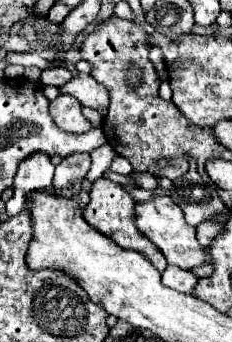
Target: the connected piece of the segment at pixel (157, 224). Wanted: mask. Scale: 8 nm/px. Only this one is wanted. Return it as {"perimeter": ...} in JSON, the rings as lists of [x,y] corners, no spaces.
{"perimeter":[[[157,194],[153,200],[137,202],[133,214],[135,214],[137,228],[163,252],[163,256],[167,258],[169,264],[175,264],[183,270],[191,270],[191,268],[205,262],[207,252],[199,246],[197,236],[195,236],[195,228],[185,222],[185,218],[181,214],[181,208],[169,196]]]}

